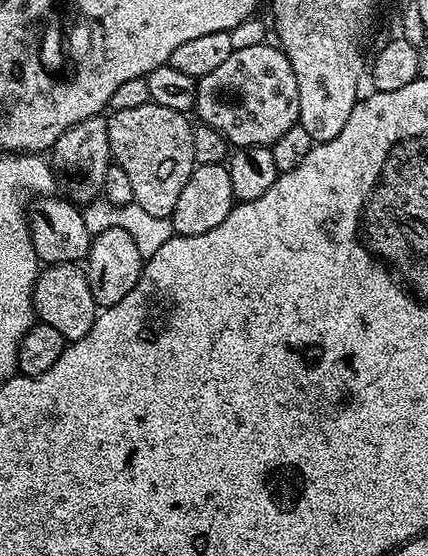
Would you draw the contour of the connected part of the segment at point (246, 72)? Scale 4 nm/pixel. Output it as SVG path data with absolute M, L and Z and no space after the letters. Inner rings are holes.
M273 42L234 47L226 62L197 80L195 116L198 116L196 119L200 123L219 130L219 134L223 134L234 149L271 146L283 138L291 126L299 123L299 82L295 82L295 70L291 70L291 62Z

